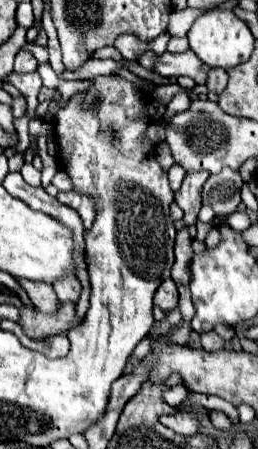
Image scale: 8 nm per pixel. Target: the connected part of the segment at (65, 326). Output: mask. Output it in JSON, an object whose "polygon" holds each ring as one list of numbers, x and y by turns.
{"polygon":[[59,302,59,308,55,312,45,314,45,312,39,312,33,304,21,304,19,326,33,340,47,340,59,334,67,336,71,330,79,328,79,324,83,322,83,320,77,320,75,308,77,304]]}

